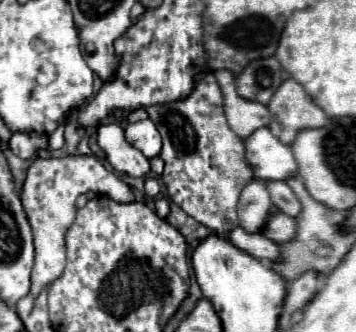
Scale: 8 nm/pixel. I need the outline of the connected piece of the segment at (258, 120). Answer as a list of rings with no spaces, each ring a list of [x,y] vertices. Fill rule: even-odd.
[[[228,69],[216,71],[216,81],[224,93],[224,113],[228,125],[236,135],[246,139],[256,127],[264,127],[270,123],[270,111],[266,105],[248,101],[236,93],[236,77]]]

